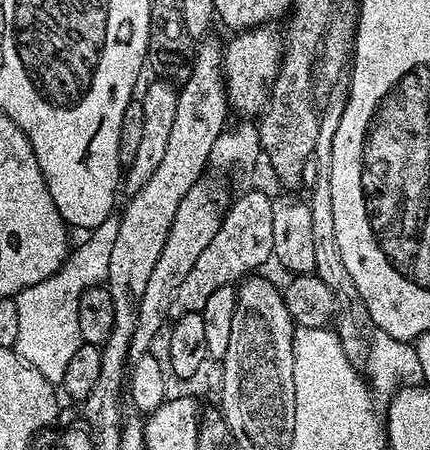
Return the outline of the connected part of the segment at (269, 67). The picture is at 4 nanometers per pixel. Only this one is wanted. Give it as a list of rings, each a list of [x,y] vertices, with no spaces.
[[[275,25],[252,27],[250,31],[232,34],[223,47],[223,81],[227,84],[227,102],[230,110],[239,117],[262,116],[263,108],[271,95],[271,83],[277,77],[283,60],[284,36]]]

